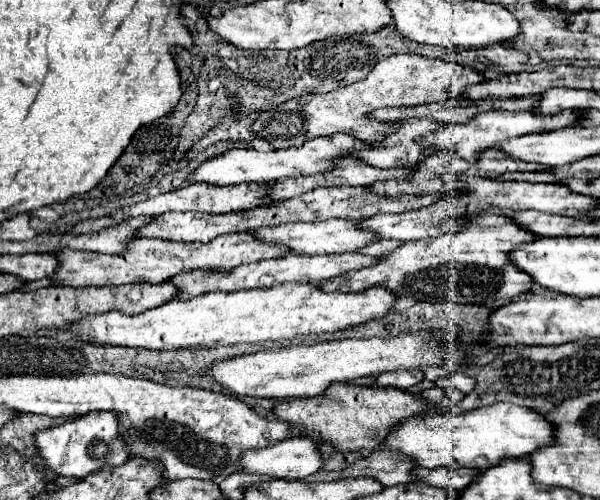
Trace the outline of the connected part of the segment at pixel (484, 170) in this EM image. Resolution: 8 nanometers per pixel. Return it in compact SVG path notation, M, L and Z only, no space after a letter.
M490 149L483 152L476 163L477 176L492 178L514 170L548 170L540 164L528 164L522 160L508 158L501 150Z

